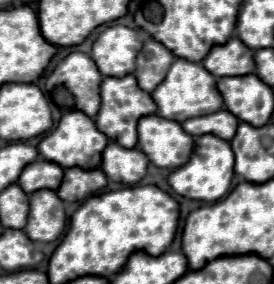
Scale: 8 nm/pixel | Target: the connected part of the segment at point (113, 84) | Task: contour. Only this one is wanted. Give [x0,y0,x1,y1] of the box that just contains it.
[96,74,156,148]

